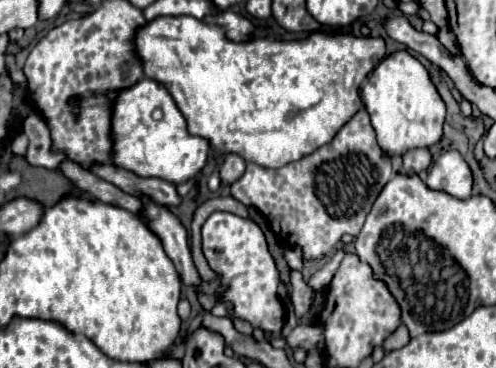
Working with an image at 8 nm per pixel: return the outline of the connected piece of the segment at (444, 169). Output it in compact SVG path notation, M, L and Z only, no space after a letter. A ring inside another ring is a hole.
M447 151L433 161L427 177L427 187L445 191L457 199L467 199L473 187L473 175L459 151Z

